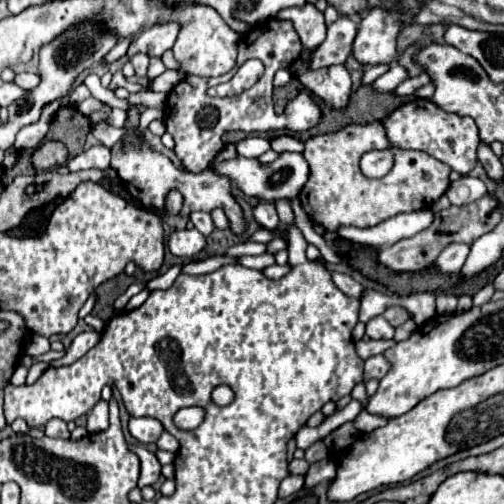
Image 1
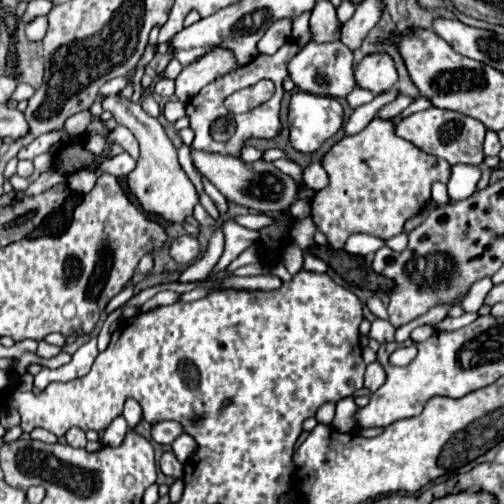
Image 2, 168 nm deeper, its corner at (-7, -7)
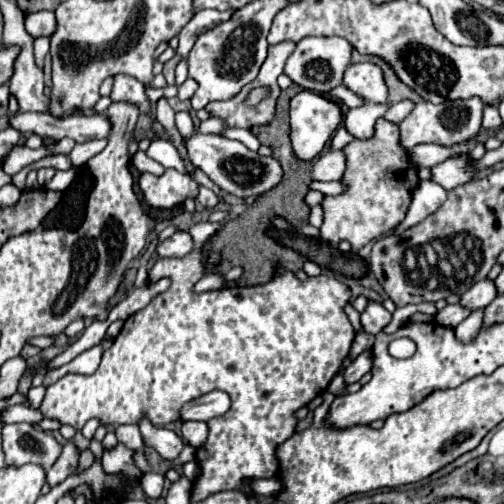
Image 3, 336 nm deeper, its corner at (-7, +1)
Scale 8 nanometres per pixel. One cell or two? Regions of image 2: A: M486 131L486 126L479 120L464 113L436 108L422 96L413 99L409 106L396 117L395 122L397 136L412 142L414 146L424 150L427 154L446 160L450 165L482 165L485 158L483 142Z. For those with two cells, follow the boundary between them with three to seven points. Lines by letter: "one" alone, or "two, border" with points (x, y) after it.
A: two, border (431, 106), (413, 113), (396, 121)

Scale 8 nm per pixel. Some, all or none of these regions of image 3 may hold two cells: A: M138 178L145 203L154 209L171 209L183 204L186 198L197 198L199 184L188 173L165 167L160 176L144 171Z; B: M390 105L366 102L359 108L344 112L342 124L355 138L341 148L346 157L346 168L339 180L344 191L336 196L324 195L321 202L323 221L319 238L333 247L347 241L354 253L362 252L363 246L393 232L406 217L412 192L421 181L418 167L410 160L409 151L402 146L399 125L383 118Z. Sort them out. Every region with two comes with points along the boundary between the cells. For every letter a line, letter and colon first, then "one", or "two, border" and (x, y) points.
A: one
B: two, border (382, 117), (374, 123), (374, 130), (369, 138), (355, 139)

